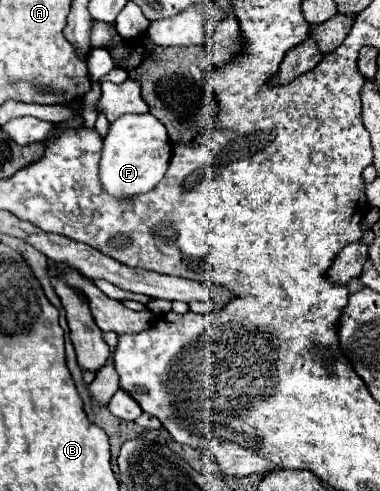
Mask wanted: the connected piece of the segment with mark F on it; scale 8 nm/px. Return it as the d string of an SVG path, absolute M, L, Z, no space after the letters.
M122 115L112 125L104 137L104 149L100 159L100 183L102 189L116 199L130 199L152 191L164 177L172 157L172 143L168 139L166 127L152 117L144 115Z

